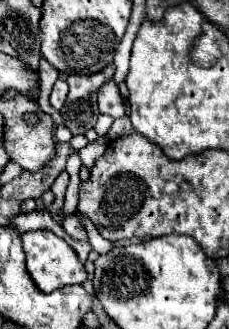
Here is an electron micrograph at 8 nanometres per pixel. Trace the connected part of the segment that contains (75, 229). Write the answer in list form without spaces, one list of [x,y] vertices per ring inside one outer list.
[[[69,216],[69,218],[65,218],[65,220],[63,220],[63,230],[65,230],[71,238],[75,238],[75,240],[81,240],[81,242],[87,240],[87,230],[85,230],[85,226],[83,226],[83,222],[81,222],[79,216]]]

